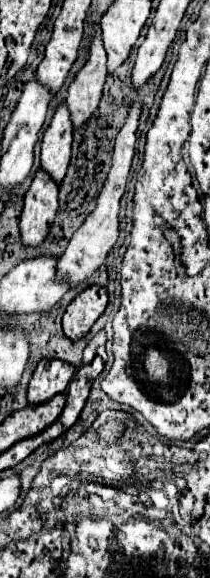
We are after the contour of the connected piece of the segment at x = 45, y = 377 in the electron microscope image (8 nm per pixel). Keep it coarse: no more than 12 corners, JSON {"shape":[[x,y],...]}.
{"shape":[[41,359],[29,381],[29,403],[63,393],[75,367]]}

